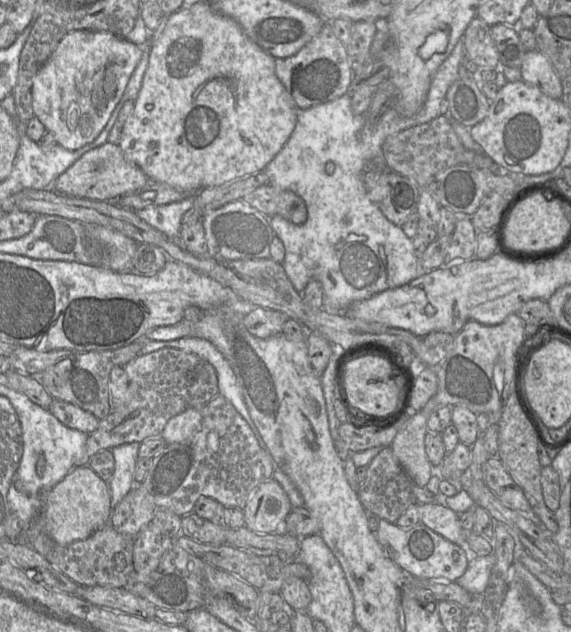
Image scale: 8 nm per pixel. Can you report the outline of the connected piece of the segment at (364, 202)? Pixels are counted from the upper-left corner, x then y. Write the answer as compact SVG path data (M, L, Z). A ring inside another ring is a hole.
M461 39L436 70L425 103L414 116L402 116L390 107L375 122L370 122L365 115L353 113L350 93L301 110L290 138L265 168L269 184L294 192L306 204L305 223L296 225L280 215L274 215L270 217L270 224L274 234L284 244L285 257L282 265L292 285L302 293L311 279L320 281L323 288L322 309L327 312L344 312L354 302L368 299L388 289L401 287L424 273L419 259L414 255L413 240L404 233L401 227L390 222L368 198L363 184L363 174L367 170L369 161L383 157L382 145L388 136L442 116L440 101L446 97L449 87L459 78L459 66L462 64L464 54ZM330 161L336 165L333 174L327 174L325 170L326 163Z

